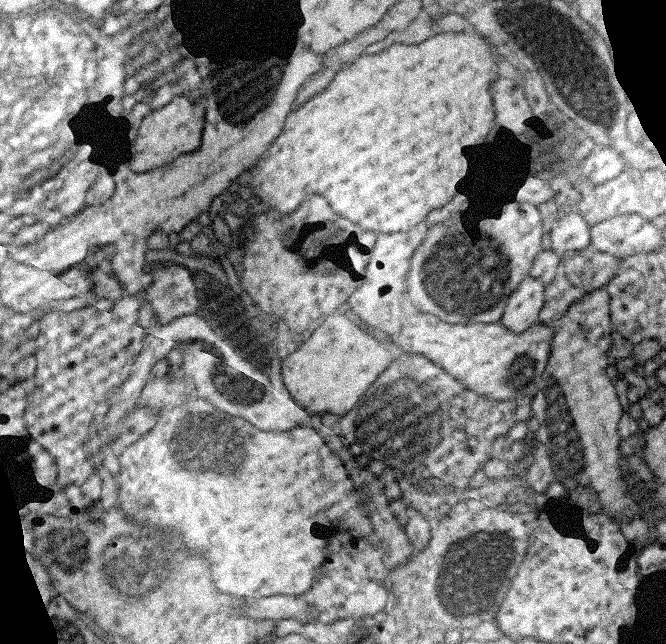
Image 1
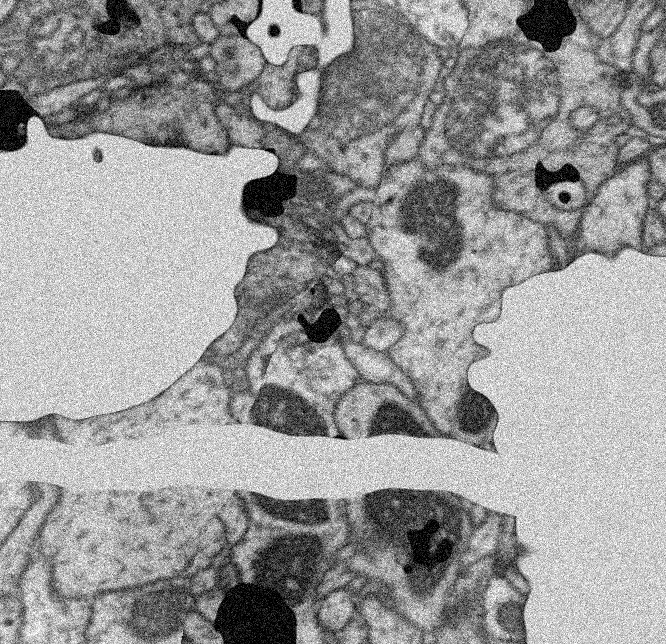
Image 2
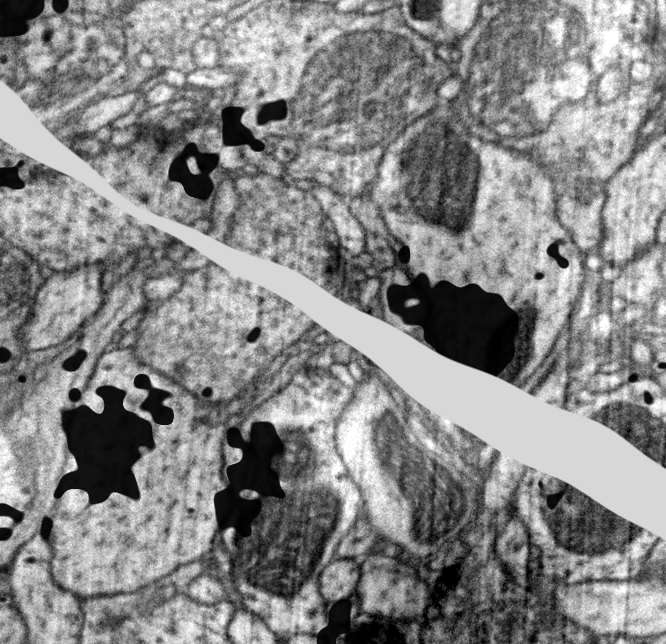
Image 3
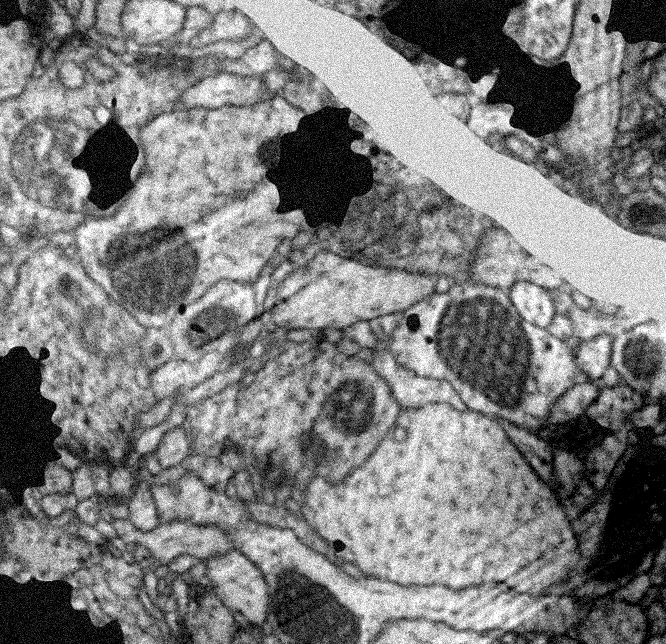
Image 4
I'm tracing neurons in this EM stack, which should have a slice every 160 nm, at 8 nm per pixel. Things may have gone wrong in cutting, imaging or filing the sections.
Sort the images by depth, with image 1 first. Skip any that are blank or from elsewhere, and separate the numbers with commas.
1, 4, 3, 2

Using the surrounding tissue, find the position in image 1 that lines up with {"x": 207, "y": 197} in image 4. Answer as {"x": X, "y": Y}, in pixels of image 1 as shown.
{"x": 287, "y": 506}

